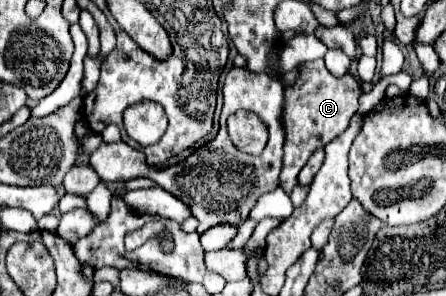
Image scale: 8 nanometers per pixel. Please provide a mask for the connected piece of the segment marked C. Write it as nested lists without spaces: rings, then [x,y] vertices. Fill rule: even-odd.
[[[314,60],[302,64],[302,72],[294,86],[286,86],[284,90],[284,128],[286,128],[286,144],[284,144],[284,168],[280,176],[280,186],[286,194],[292,192],[292,188],[298,182],[298,172],[302,170],[302,164],[310,158],[310,152],[314,148],[324,148],[334,136],[344,132],[350,124],[350,118],[358,110],[358,96],[362,94],[360,82],[346,74],[342,78],[334,78],[326,66],[324,60]]]

